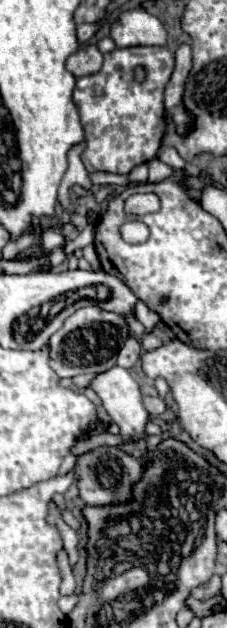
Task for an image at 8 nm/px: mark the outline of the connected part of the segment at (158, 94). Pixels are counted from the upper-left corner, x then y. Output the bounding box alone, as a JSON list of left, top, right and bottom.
[73,46,175,174]

